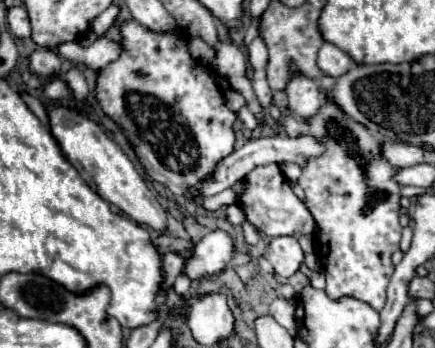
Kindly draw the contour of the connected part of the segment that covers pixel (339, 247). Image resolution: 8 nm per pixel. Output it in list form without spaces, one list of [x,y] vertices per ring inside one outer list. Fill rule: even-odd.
[[[326,101],[312,119],[284,117],[282,131],[290,137],[316,135],[316,139],[328,147],[320,159],[308,161],[298,181],[306,193],[306,207],[320,225],[316,249],[326,273],[326,293],[332,299],[352,295],[376,311],[382,311],[386,287],[394,271],[390,257],[398,251],[402,233],[398,223],[400,185],[392,181],[398,167],[380,163],[380,155],[376,155],[376,143],[380,141],[372,137],[364,125],[348,119],[332,101]]]

